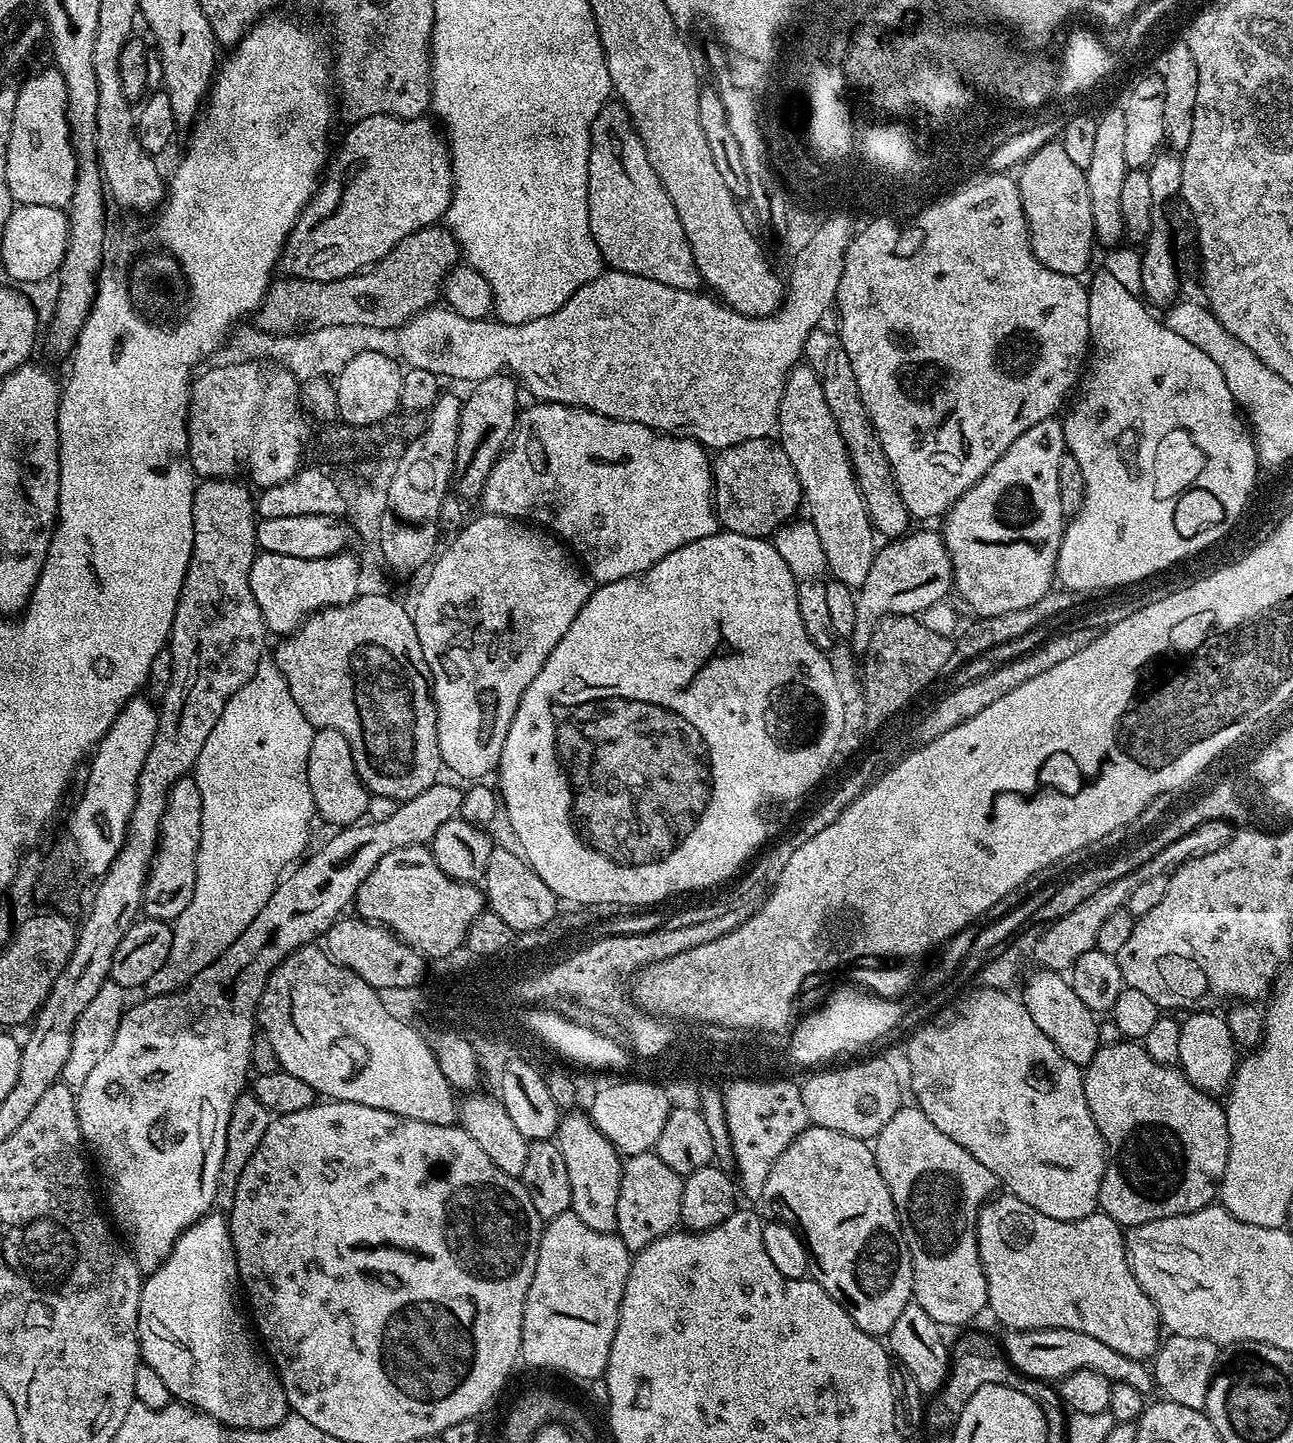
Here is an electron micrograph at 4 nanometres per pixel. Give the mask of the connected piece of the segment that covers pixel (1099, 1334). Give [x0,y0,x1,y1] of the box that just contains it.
[976,1195,1162,1361]

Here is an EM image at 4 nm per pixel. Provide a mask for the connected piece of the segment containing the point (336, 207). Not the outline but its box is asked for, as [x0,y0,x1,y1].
[279,114,452,282]

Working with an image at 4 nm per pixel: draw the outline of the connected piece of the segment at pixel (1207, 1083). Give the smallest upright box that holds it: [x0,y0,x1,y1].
[1178,1010,1238,1094]

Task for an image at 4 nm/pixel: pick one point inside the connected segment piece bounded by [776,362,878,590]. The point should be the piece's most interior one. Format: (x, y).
(806, 429)

